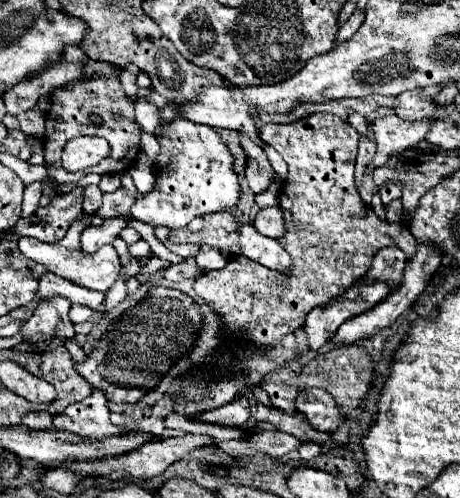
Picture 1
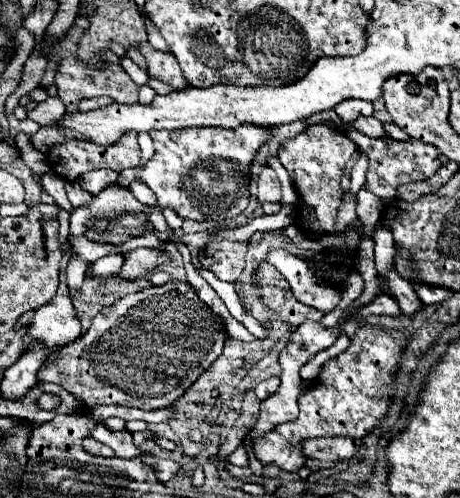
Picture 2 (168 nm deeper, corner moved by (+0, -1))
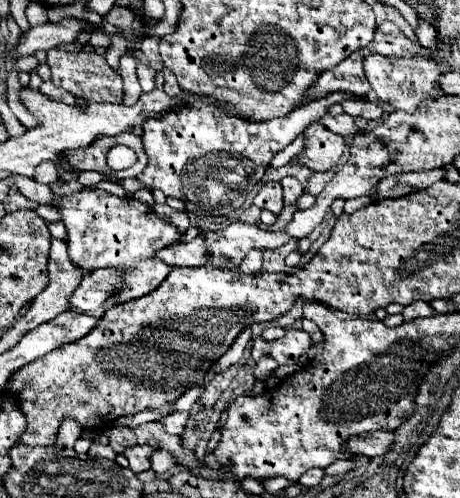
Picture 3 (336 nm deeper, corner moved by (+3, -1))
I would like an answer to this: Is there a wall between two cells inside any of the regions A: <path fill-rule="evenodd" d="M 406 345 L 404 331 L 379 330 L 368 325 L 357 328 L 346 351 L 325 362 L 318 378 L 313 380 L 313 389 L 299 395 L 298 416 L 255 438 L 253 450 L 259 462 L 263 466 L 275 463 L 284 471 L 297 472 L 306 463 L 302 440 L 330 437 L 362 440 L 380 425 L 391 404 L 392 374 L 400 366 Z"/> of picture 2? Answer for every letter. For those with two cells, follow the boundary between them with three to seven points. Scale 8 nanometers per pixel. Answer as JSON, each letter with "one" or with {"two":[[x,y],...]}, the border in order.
{"A":"one"}

